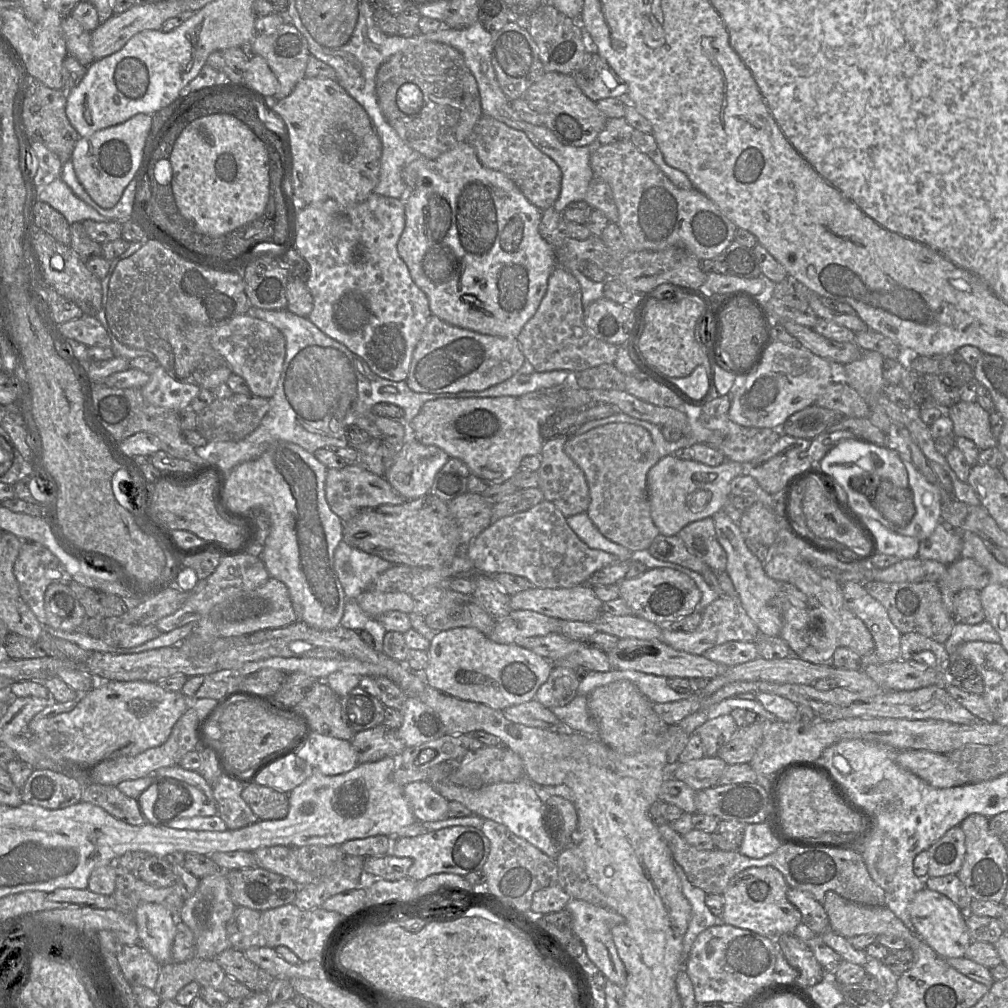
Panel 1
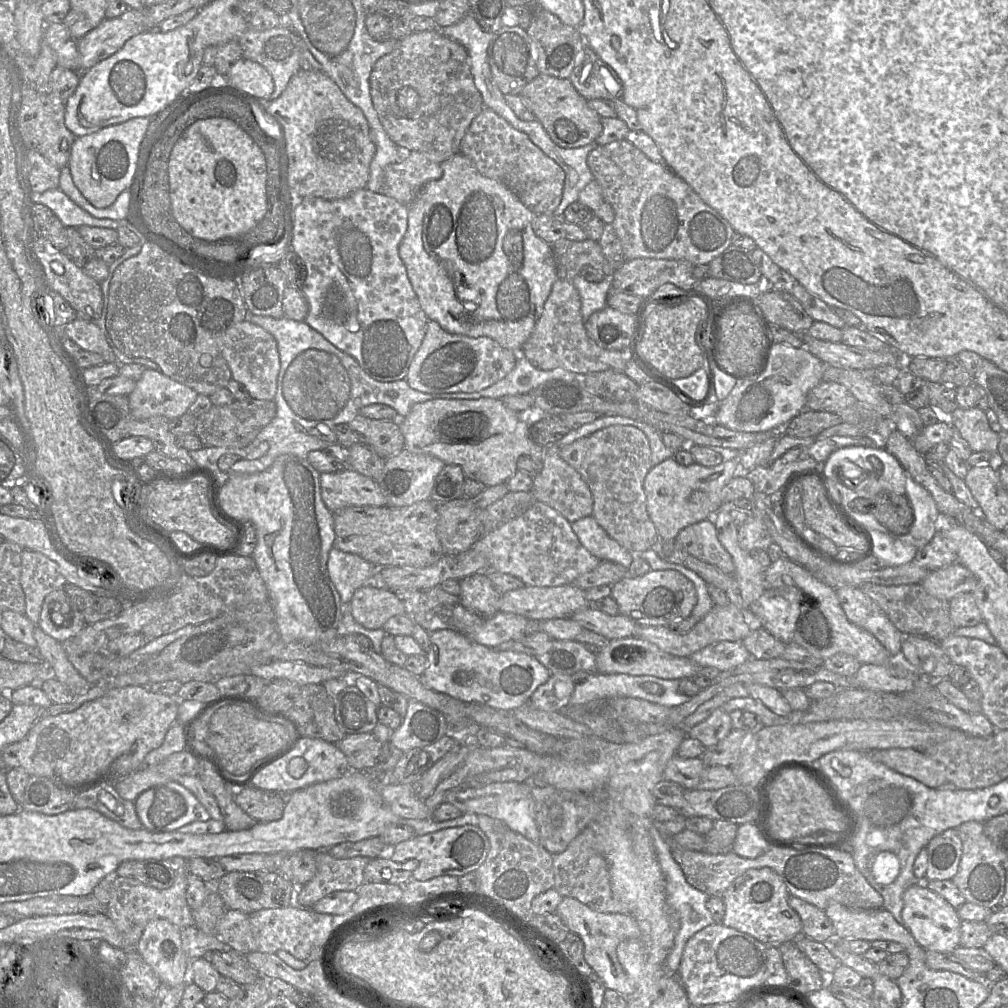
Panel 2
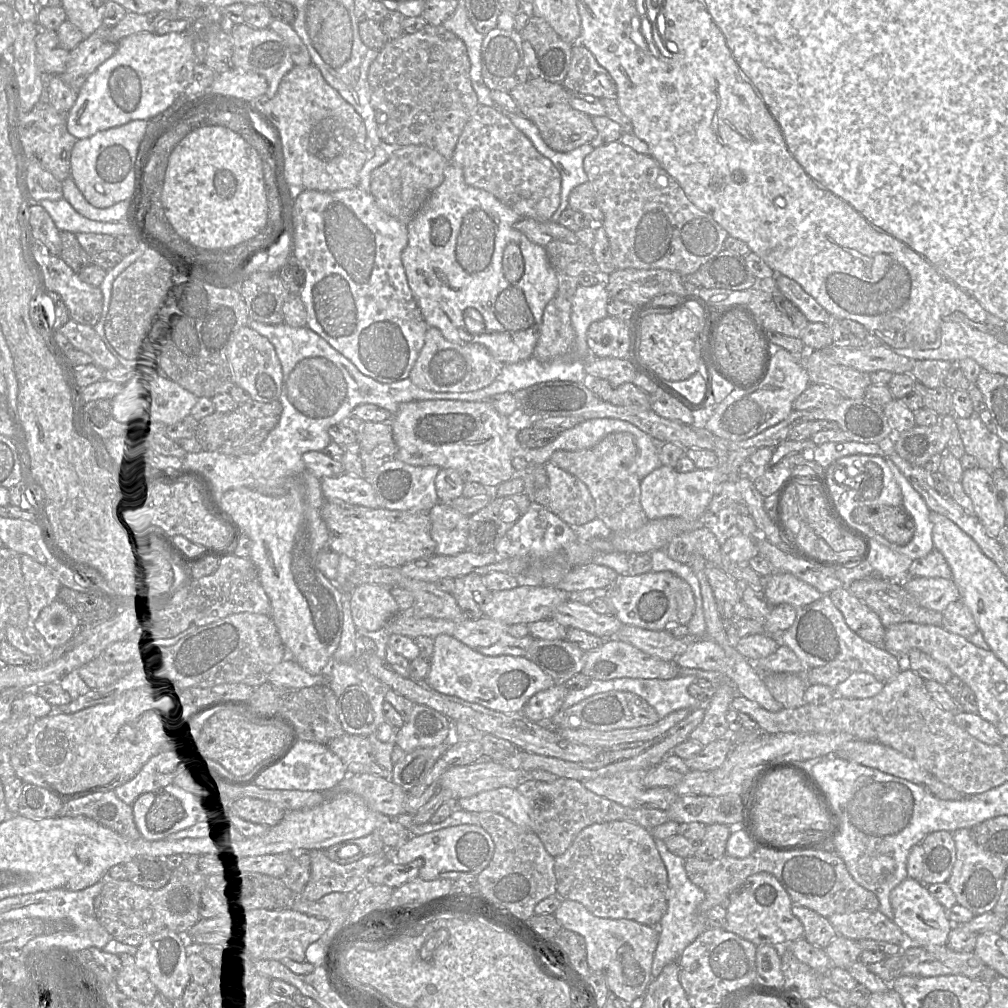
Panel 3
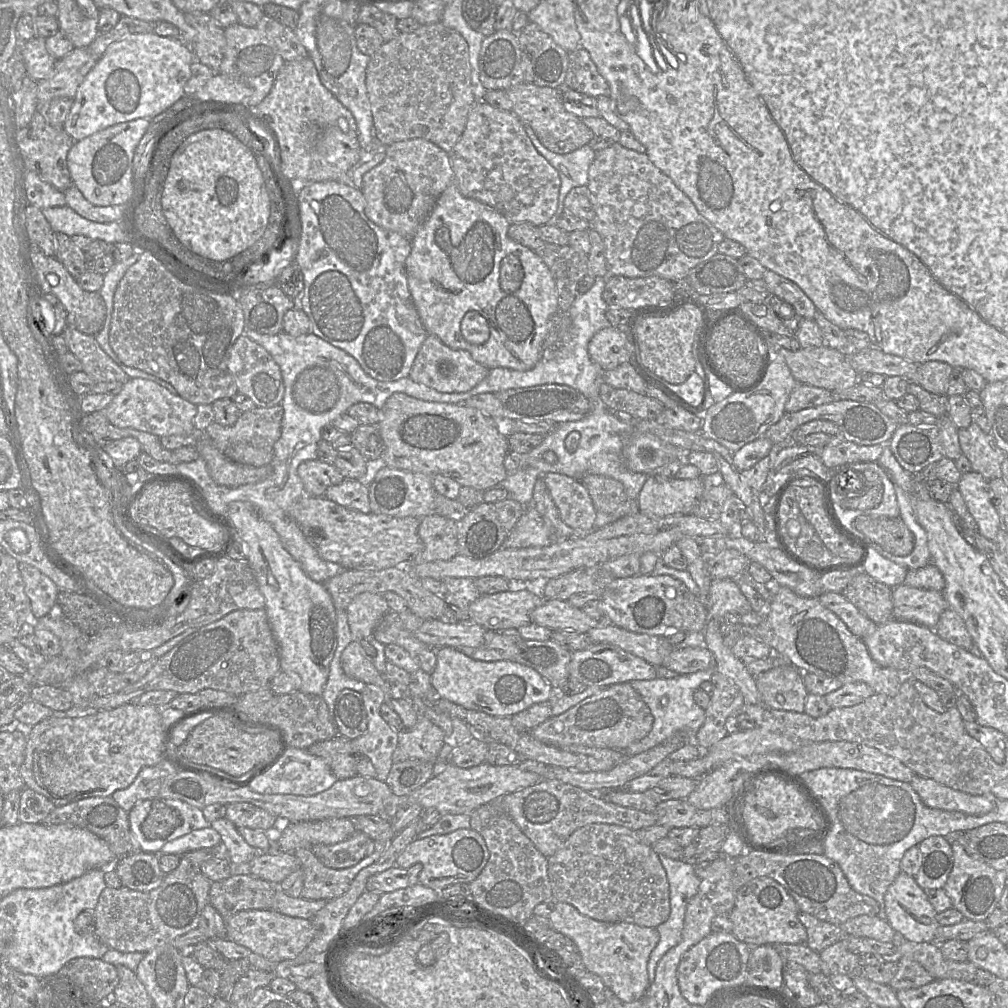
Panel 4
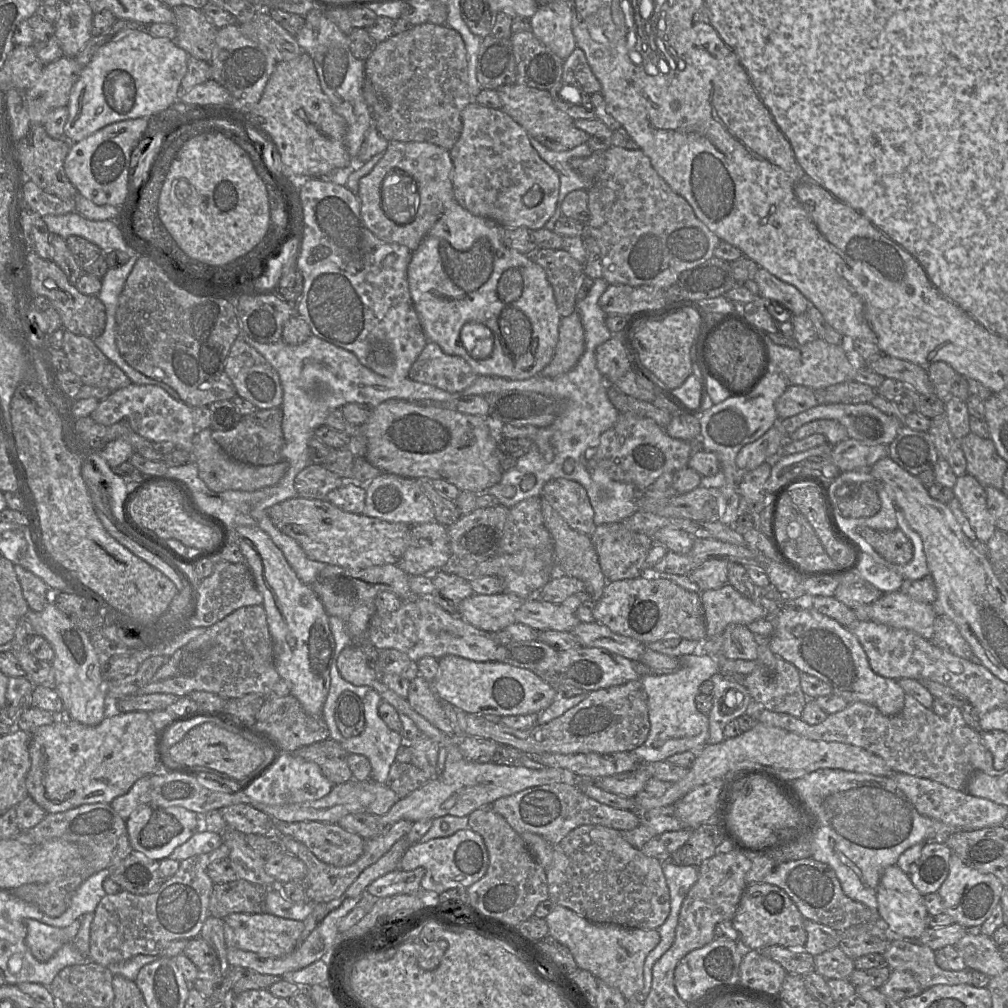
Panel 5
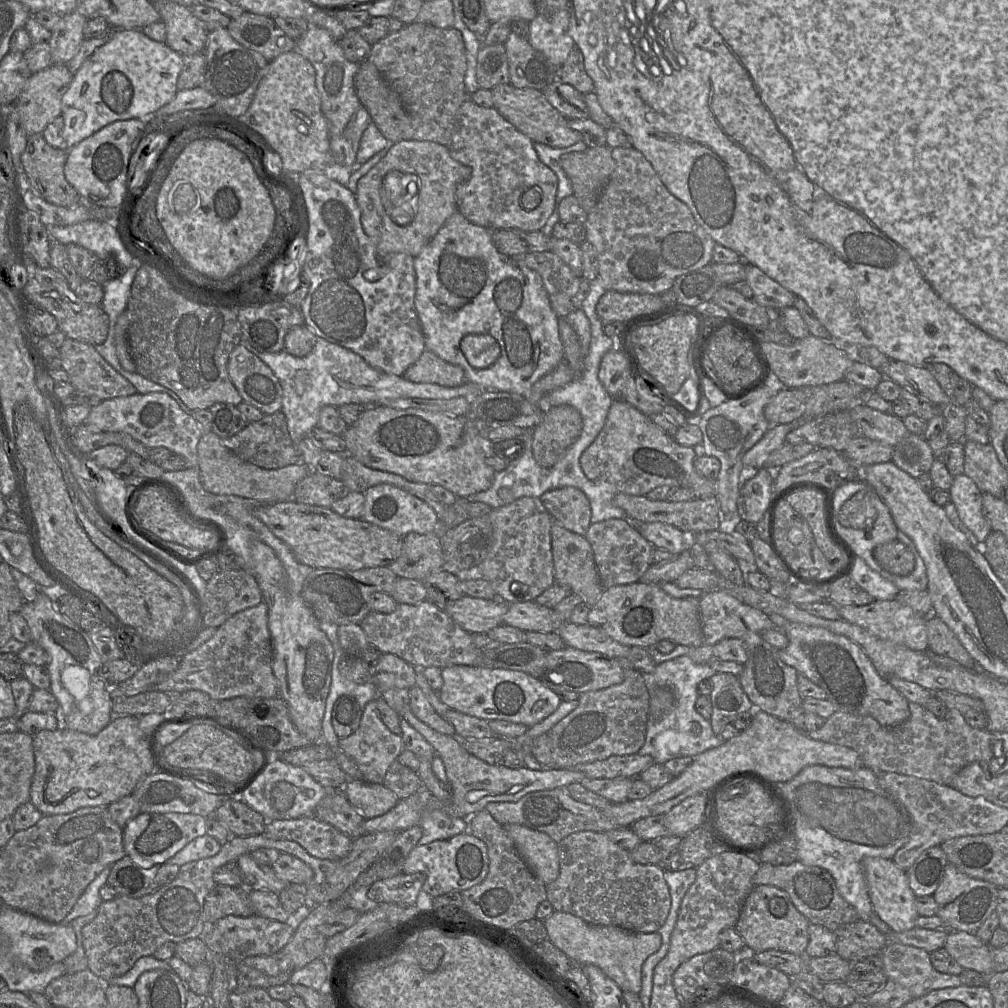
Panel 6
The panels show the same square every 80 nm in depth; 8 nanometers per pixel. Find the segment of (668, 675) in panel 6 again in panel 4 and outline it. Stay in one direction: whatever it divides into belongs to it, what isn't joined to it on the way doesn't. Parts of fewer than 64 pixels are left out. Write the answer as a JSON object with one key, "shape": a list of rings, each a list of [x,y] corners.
{"shape":[[[715,669],[701,670],[695,673],[678,675],[674,678],[655,678],[652,680],[630,681],[631,686],[642,696],[649,707],[653,717],[653,727],[649,734],[642,740],[633,743],[626,750],[627,755],[637,755],[645,752],[679,731],[689,733],[688,742],[693,742],[693,735],[702,727],[705,722],[705,710],[699,707],[694,701],[694,692],[700,688],[705,681],[710,681]]]}

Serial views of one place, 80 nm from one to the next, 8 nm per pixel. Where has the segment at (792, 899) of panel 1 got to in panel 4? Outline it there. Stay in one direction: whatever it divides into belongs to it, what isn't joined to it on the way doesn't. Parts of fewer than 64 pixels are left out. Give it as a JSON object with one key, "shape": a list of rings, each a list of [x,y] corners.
{"shape":[[[800,911],[798,918],[807,931],[806,945],[815,952],[820,953],[844,938],[844,931],[841,926],[819,920],[808,913]]]}

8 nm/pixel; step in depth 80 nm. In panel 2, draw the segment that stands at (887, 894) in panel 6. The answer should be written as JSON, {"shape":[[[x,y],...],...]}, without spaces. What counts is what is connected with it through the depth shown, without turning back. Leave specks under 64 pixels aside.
{"shape":[[[919,882],[909,887],[903,894],[902,921],[915,941],[926,951],[952,953],[960,946],[961,920],[957,910],[943,897],[929,890]]]}

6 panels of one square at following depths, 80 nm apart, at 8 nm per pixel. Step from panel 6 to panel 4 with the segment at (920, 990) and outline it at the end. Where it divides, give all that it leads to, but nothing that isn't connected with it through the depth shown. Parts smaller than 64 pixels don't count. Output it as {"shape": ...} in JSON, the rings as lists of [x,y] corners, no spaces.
{"shape":[[[905,940],[897,947],[896,959],[908,956],[918,962],[933,978],[956,979],[963,982],[975,982],[978,967],[969,960],[956,962],[946,959],[936,942],[920,942]]]}

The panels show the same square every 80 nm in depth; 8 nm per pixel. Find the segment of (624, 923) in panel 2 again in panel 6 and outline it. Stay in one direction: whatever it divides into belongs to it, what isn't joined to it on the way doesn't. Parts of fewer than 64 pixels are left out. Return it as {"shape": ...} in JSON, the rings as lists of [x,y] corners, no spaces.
{"shape":[[[554,910],[544,919],[548,939],[575,964],[594,964],[617,983],[622,991],[639,993],[642,987],[641,970],[646,958],[659,950],[658,932],[642,933],[618,926],[596,925],[568,912]]]}

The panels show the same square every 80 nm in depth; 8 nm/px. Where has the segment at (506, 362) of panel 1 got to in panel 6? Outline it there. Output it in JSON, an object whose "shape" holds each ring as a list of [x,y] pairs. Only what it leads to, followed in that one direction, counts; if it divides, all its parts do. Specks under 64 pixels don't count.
{"shape":[[[426,349],[402,376],[414,383],[434,383],[444,387],[457,387],[466,382],[462,367],[448,363]]]}

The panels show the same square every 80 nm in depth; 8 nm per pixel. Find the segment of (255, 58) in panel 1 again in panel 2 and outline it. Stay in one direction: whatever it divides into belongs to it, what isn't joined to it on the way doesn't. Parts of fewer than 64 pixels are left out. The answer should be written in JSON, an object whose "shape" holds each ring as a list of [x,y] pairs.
{"shape":[[[241,59],[231,69],[228,77],[221,77],[217,82],[222,82],[227,90],[267,99],[274,91],[274,81],[271,74],[261,64],[248,59]]]}

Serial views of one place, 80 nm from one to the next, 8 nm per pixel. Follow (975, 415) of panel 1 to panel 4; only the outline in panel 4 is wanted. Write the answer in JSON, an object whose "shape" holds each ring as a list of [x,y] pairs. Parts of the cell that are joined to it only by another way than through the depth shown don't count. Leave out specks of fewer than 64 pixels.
{"shape":[[[975,422],[958,430],[962,453],[970,461],[972,471],[990,481],[1002,477],[1006,453],[999,448],[992,433],[985,433]]]}

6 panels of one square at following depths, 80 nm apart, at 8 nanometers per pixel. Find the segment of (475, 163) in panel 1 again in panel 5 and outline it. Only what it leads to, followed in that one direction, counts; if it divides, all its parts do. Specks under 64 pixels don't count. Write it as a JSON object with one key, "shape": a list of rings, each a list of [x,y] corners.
{"shape":[[[456,200],[452,201],[417,249],[412,252],[407,268],[408,285],[413,307],[427,341],[438,344],[445,354],[462,357],[478,376],[524,380],[539,374],[551,362],[559,338],[559,325],[562,317],[558,312],[553,288],[547,279],[545,270],[535,263],[530,255],[524,255],[506,247],[501,239],[502,228],[506,227],[491,219],[475,216],[460,206]]]}

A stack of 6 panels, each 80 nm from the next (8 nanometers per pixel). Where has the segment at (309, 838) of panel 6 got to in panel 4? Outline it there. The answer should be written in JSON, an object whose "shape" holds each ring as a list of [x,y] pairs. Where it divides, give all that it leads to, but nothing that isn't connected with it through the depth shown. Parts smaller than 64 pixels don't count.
{"shape":[[[356,831],[348,839],[333,845],[316,844],[311,847],[315,856],[325,866],[344,869],[358,864],[374,850],[374,840]]]}

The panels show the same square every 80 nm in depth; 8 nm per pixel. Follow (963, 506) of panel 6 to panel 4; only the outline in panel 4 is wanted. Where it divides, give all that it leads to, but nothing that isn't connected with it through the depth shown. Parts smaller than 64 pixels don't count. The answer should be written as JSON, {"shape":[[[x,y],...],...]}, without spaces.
{"shape":[[[970,471],[962,474],[954,487],[960,491],[978,532],[994,541],[1003,524],[991,501],[989,481],[978,472]]]}

